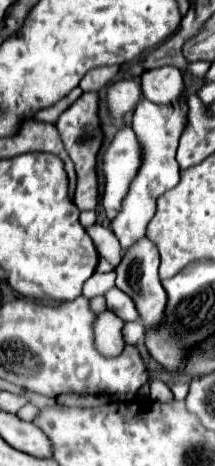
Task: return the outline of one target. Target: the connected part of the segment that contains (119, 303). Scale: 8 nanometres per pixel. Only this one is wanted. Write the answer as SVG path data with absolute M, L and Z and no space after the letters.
M116 286L106 292L106 304L108 304L108 310L112 310L124 322L132 322L140 318L138 310L134 310L134 302L130 300L130 296L126 296L126 292L122 292Z

